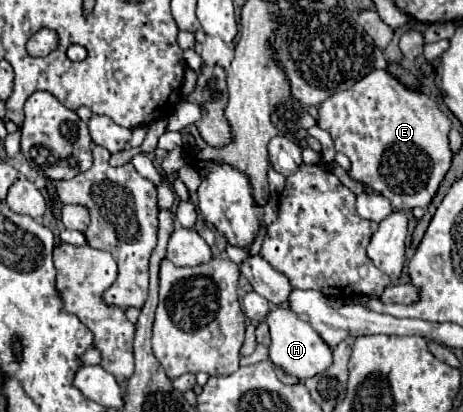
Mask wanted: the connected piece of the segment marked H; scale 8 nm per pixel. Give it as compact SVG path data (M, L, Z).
M278 306L266 316L266 322L270 326L270 360L278 366L282 366L288 374L298 376L300 380L308 380L316 374L322 374L332 364L332 348L320 338L320 334L304 320L300 320L288 306Z

